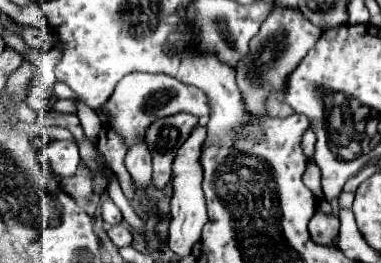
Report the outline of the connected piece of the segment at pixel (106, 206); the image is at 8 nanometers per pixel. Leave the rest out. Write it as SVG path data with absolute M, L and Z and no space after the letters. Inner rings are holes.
M105 201L105 203L101 205L101 217L103 217L103 221L105 221L107 225L117 225L117 223L123 221L123 215L121 215L119 207L117 207L113 201Z

